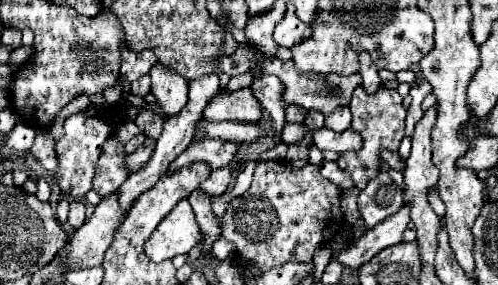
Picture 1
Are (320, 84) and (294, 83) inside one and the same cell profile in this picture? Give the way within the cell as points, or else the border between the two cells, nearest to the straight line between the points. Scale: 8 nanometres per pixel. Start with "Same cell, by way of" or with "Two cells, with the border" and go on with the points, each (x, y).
Same cell, by way of (306, 90)

